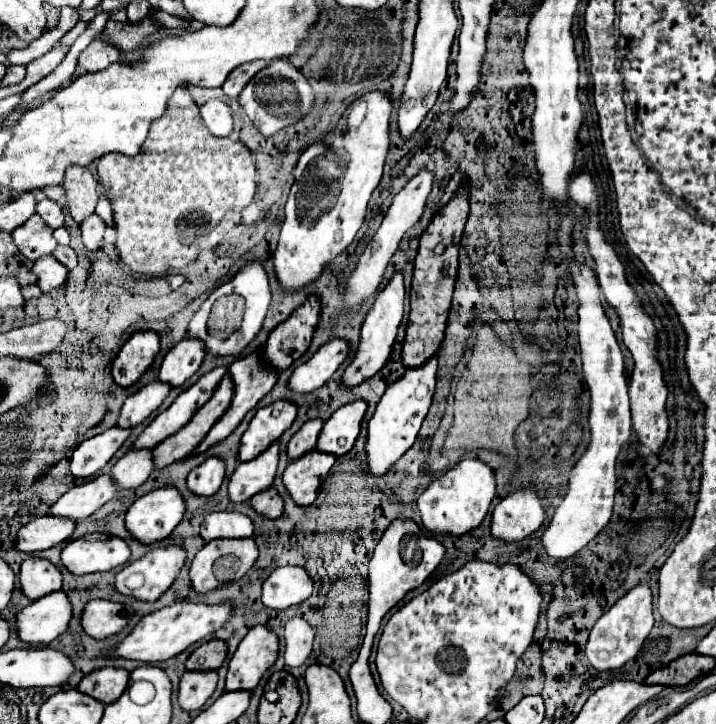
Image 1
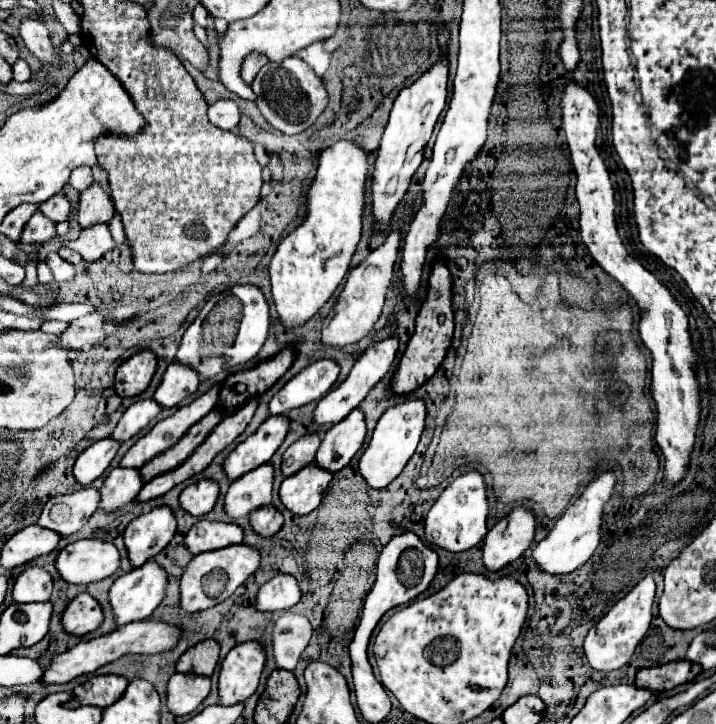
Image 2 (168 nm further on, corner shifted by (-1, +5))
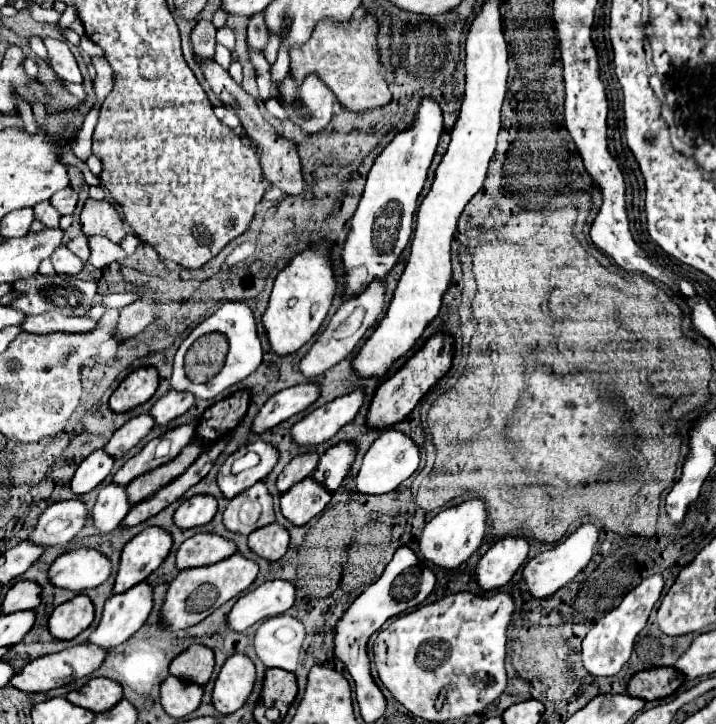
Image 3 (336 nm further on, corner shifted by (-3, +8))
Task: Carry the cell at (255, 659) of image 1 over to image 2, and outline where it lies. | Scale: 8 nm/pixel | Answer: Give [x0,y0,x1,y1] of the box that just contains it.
[219,641,267,705]

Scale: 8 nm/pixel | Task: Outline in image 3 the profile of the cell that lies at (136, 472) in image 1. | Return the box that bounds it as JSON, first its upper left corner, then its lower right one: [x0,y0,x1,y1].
[91,482,131,534]

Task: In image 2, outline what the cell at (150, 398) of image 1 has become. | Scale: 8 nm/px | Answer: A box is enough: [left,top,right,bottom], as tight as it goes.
[113,399,161,441]

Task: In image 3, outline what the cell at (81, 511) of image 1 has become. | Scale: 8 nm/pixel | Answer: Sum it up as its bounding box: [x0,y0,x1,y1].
[29,500,87,546]

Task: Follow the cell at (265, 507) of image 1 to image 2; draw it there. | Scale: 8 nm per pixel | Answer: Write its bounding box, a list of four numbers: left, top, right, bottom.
[249,505,283,537]

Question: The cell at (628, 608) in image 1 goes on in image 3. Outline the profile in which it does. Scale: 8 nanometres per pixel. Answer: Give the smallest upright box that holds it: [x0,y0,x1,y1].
[581,574,665,676]

